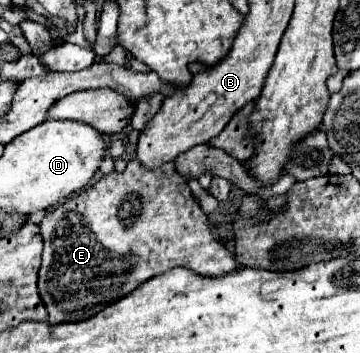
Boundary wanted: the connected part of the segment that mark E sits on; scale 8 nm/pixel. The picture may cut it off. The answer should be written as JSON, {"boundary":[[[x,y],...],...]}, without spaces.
{"boundary":[[[130,161],[124,173],[112,171],[102,175],[94,185],[74,193],[54,211],[48,211],[40,223],[40,235],[44,239],[44,253],[38,289],[48,309],[50,325],[86,319],[90,307],[120,299],[154,275],[174,267],[188,267],[194,273],[208,277],[218,277],[238,267],[234,253],[218,237],[216,227],[210,225],[208,215],[192,197],[188,181],[176,173],[174,163],[150,171],[138,161]]]}

